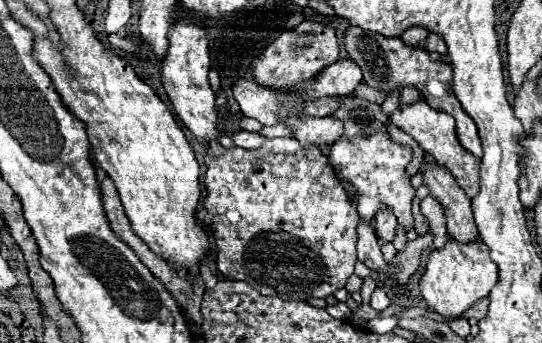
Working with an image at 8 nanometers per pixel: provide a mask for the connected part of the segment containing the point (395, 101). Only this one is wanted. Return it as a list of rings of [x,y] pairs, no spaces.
[[[398,88],[388,95],[388,98],[385,99],[384,103],[382,103],[382,110],[385,113],[388,113],[389,115],[398,107],[402,91],[403,89]]]

